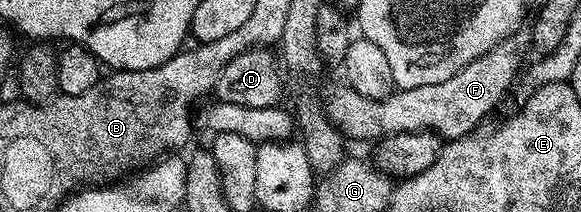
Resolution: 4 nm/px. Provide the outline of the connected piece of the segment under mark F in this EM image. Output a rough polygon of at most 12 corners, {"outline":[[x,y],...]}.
{"outline":[[520,31],[445,83],[381,99],[350,87],[330,112],[348,138],[484,124],[524,68]]}

